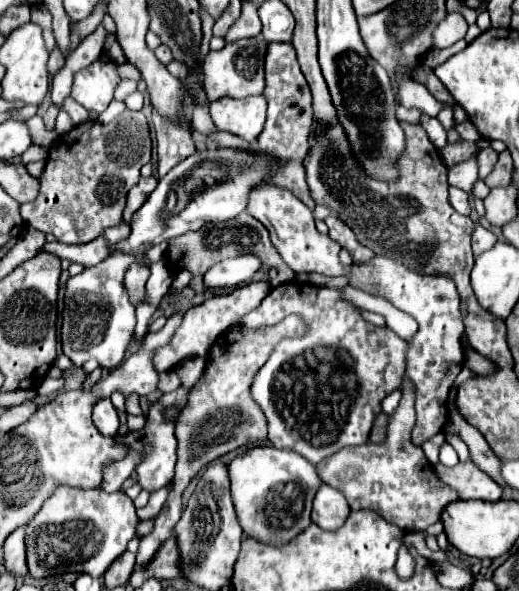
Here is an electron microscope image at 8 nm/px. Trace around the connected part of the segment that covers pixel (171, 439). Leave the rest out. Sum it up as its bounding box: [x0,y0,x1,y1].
[115,387,191,493]

